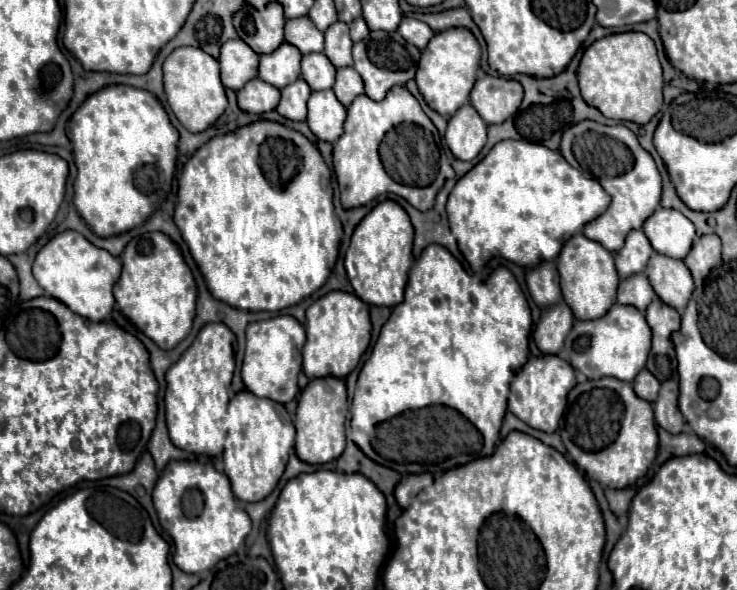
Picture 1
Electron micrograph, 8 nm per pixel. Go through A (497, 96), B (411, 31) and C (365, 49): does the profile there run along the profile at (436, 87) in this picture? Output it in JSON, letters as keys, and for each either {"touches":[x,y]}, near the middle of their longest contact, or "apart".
{"A":{"touches":[472,88]},"B":{"touches":[428,42]},"C":{"touches":[417,65]}}

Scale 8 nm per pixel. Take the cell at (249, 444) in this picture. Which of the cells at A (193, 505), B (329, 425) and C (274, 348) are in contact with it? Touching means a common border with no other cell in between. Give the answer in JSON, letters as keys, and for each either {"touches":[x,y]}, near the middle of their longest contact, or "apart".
{"A":{"touches":[231,488]},"B":{"touches":[295,434]},"C":{"touches":[264,397]}}

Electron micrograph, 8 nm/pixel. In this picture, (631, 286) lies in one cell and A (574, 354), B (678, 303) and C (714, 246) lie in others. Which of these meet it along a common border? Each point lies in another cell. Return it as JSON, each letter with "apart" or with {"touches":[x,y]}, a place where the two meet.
{"A":{"touches":[631,306]},"B":{"touches":[650,284]},"C":"apart"}

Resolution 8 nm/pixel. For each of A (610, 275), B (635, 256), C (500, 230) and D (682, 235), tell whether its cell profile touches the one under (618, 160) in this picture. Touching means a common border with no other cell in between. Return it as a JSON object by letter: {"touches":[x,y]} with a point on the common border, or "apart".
{"A":{"touches":[596,242]},"B":{"touches":[625,239]},"C":{"touches":[588,177]},"D":{"touches":[648,217]}}

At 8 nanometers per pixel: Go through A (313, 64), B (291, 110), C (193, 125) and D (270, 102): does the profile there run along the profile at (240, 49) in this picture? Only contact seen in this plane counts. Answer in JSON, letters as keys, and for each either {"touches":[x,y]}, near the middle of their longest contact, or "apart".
{"A":"apart","B":"apart","C":{"touches":[219,74]},"D":{"touches":[246,83]}}

